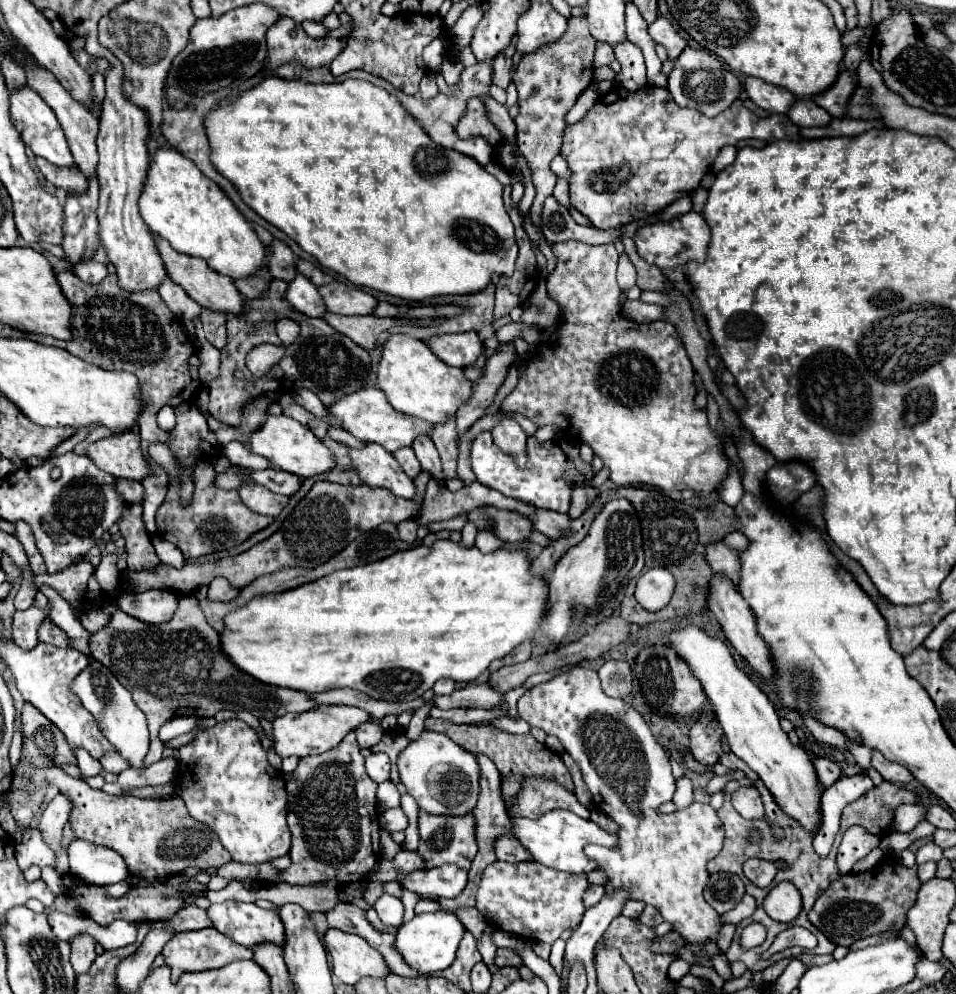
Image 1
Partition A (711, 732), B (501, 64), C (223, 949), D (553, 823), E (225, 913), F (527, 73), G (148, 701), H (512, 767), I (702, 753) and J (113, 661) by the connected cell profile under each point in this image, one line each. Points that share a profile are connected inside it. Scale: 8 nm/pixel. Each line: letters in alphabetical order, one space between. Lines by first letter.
A I
B
C
D
E
F
G J
H

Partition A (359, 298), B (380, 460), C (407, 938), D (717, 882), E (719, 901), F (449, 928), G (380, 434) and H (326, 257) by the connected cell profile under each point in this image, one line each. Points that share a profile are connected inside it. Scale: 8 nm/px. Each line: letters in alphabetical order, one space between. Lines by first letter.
A
B
C F
D E
G
H

